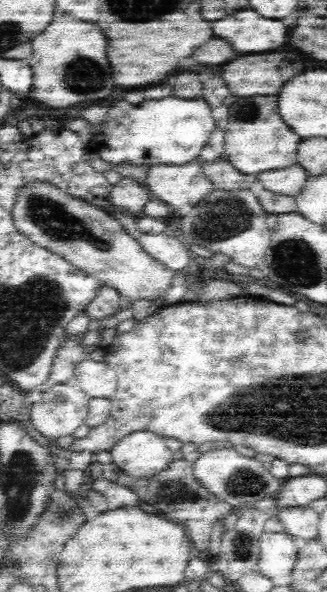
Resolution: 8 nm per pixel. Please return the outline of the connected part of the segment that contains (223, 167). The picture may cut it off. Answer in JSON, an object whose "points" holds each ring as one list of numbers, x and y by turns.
{"points":[[224,158,216,160,212,164,205,164,205,162,199,162,199,164,210,180,214,191,250,190,257,196,262,190,265,190,256,175,245,175,238,172]]}

